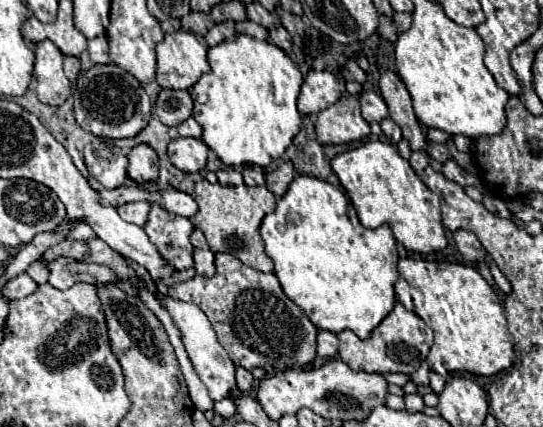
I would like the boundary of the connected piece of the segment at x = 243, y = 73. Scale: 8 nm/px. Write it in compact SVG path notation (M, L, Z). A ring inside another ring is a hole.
M237 34L233 40L225 40L207 52L211 72L203 74L199 82L191 88L195 102L193 118L203 126L203 142L221 158L227 166L269 166L273 160L281 158L287 146L293 142L301 130L301 114L297 112L297 94L303 84L303 76L295 62L271 42L261 42L249 38L247 34Z

